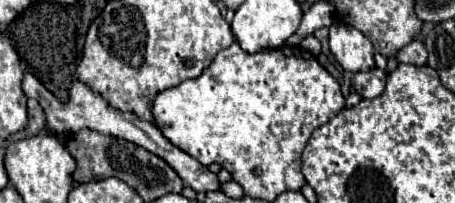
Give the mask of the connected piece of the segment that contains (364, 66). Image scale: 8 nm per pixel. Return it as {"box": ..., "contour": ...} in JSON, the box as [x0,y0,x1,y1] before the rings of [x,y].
{"box":[329,22,375,72],"contour":[[[333,22],[329,28],[329,48],[335,60],[349,72],[365,72],[375,66],[373,46],[361,30],[345,22]]]}

